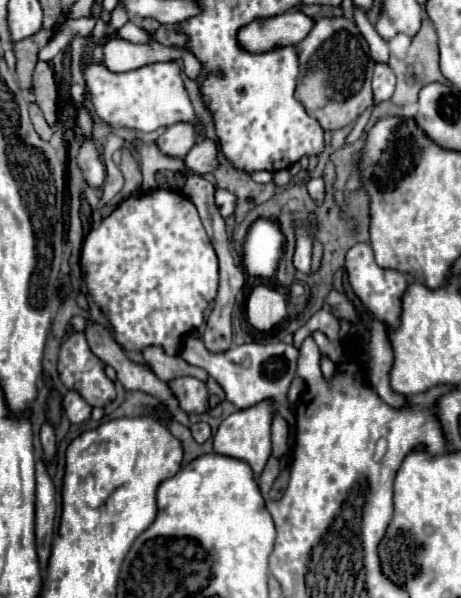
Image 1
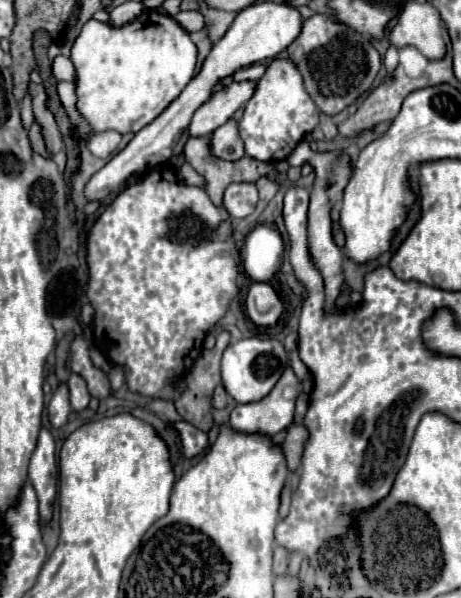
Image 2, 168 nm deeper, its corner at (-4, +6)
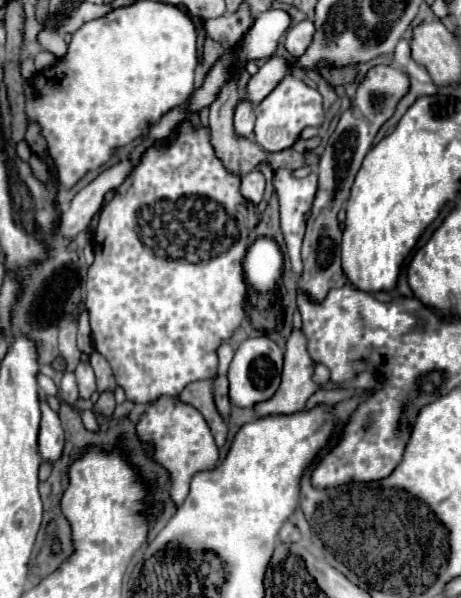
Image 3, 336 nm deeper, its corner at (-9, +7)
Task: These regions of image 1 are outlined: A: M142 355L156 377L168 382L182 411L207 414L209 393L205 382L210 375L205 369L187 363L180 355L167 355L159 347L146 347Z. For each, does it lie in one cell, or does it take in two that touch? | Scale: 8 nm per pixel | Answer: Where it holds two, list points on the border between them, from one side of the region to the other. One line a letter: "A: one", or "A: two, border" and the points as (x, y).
A: two, border (168, 382), (173, 378), (187, 375), (196, 377), (204, 382)

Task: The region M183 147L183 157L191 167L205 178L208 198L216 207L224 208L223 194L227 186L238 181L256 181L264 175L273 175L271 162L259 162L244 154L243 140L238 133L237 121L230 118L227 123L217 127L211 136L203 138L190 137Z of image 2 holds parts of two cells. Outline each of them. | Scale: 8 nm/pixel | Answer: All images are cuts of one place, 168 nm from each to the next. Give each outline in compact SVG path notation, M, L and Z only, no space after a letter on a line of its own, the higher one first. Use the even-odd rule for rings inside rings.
M230 118L212 132L208 139L208 151L213 157L228 162L238 162L244 157L244 144L238 133L237 121Z
M190 137L183 147L183 157L191 167L205 178L208 198L216 207L224 208L223 194L227 186L238 181L256 181L264 175L273 175L271 162L259 162L247 154L238 162L223 161L208 151L208 139Z

